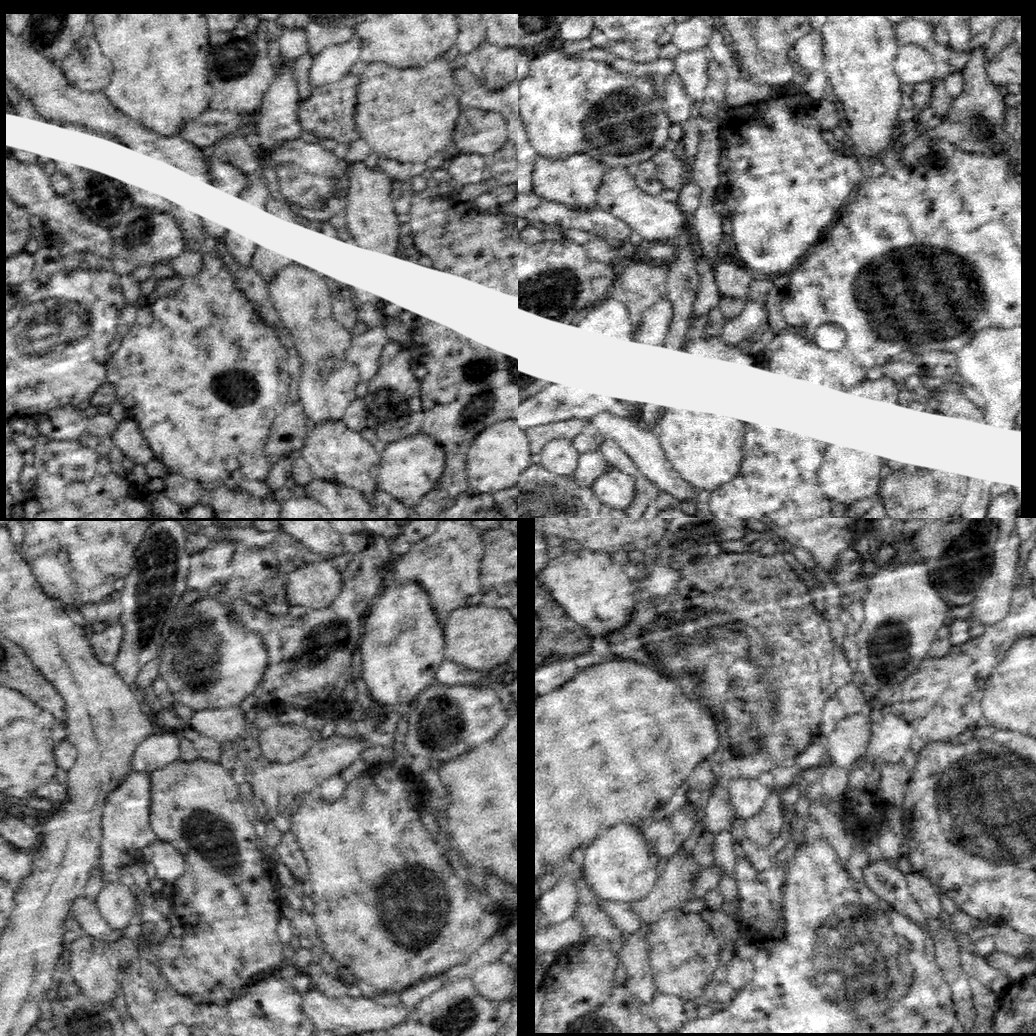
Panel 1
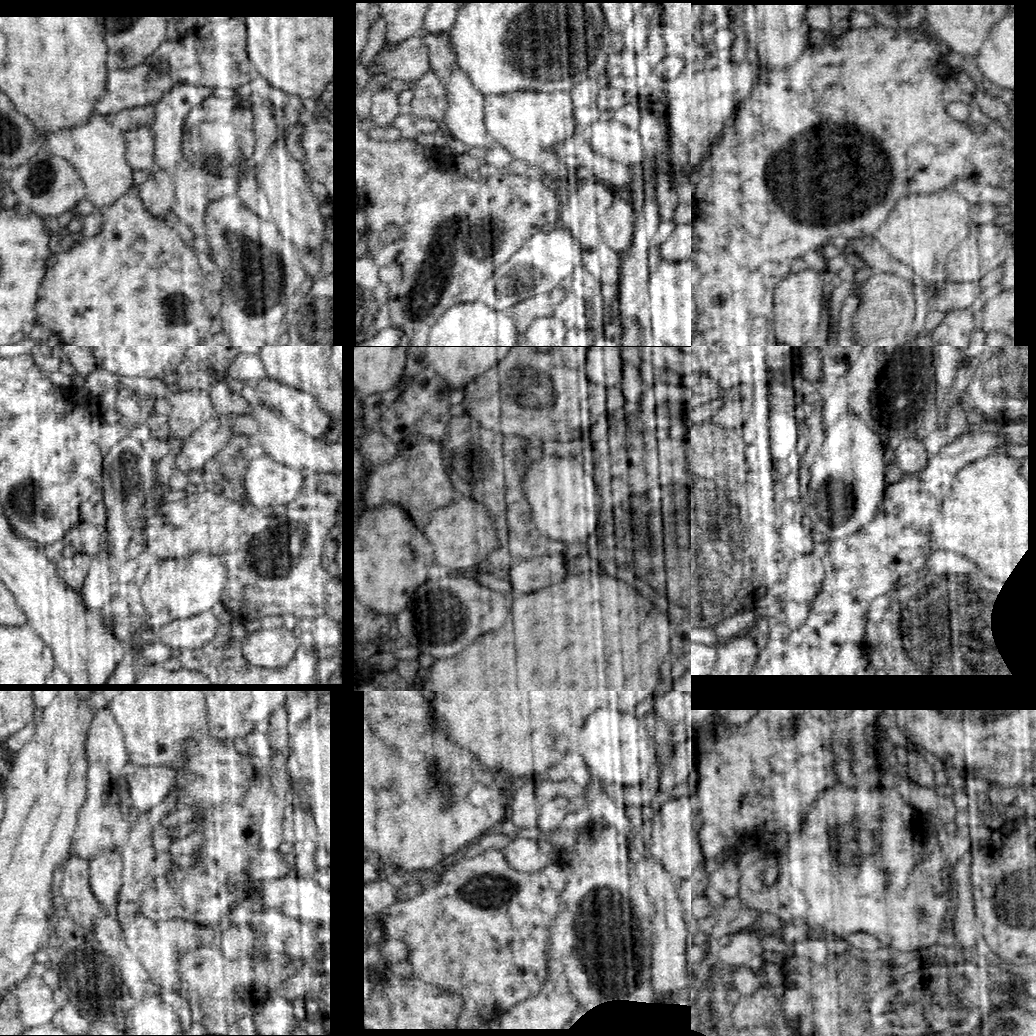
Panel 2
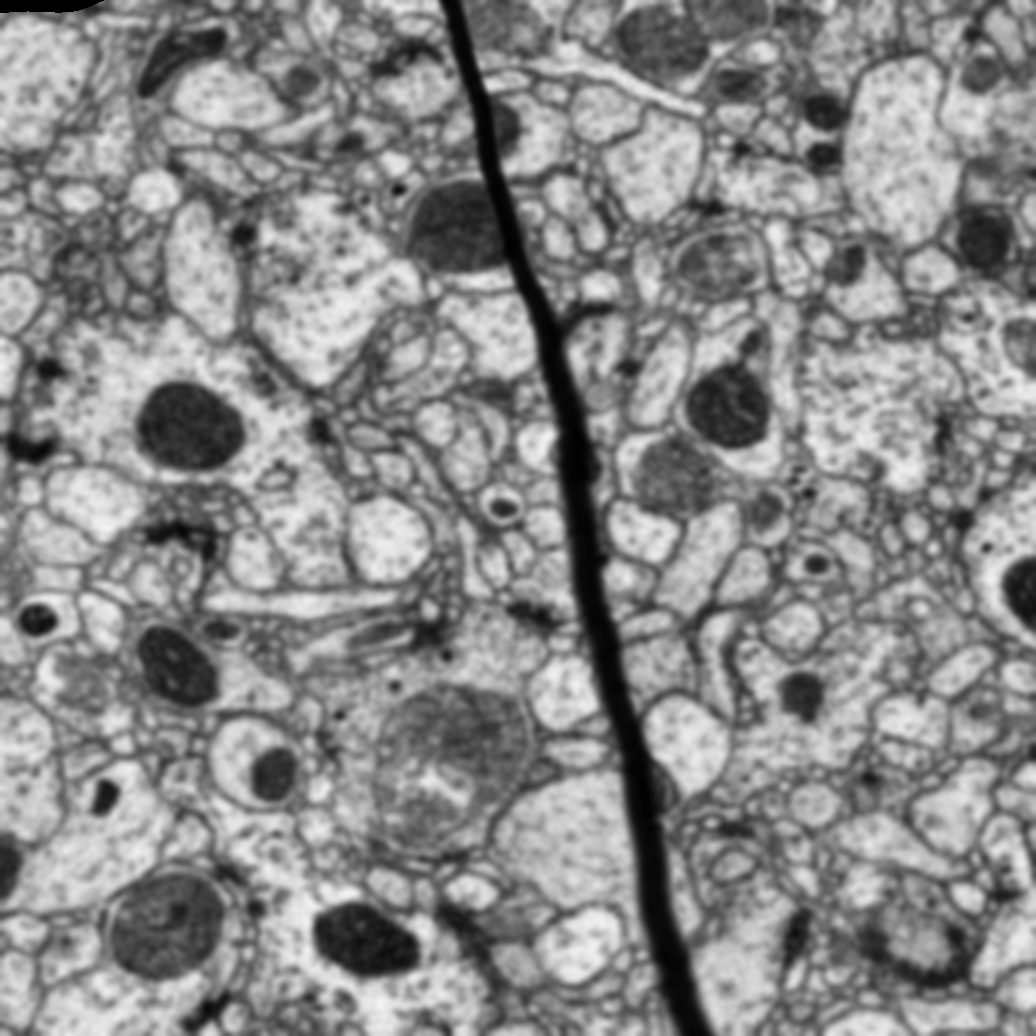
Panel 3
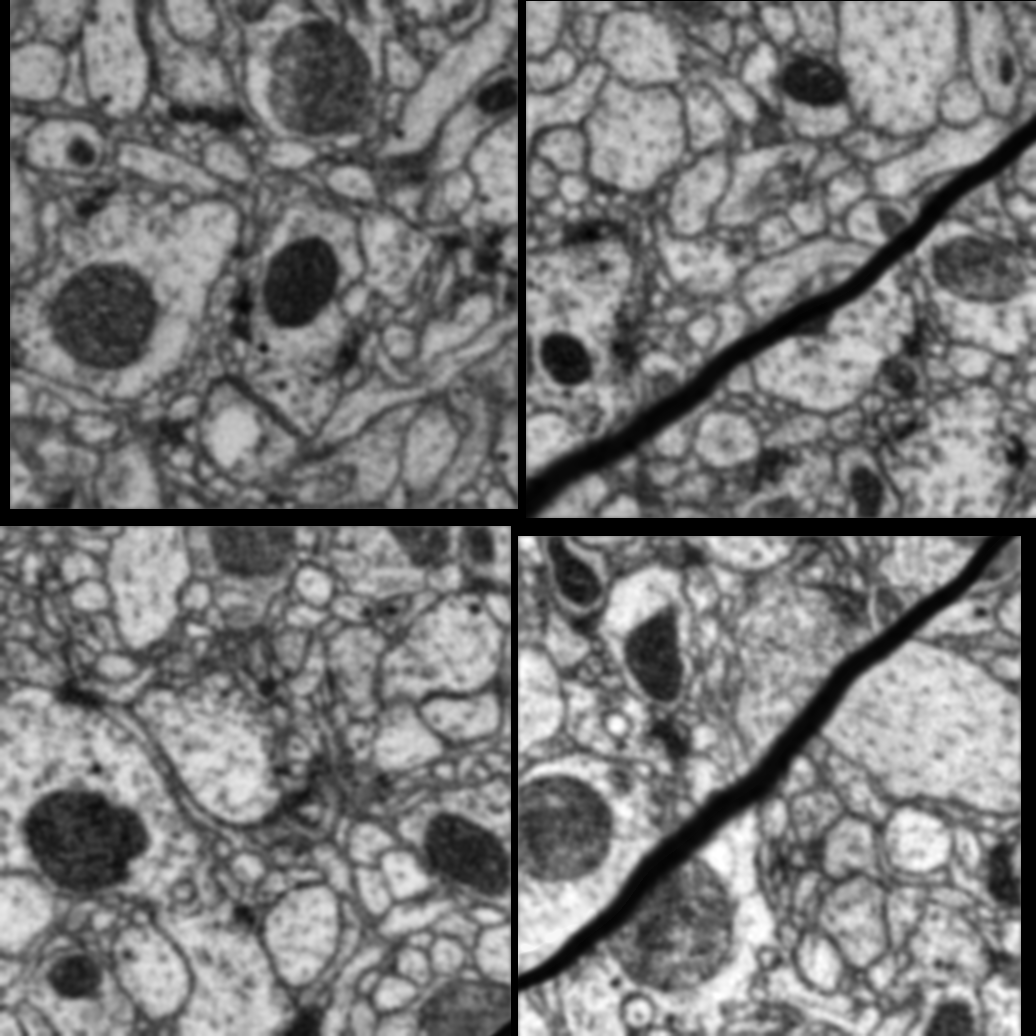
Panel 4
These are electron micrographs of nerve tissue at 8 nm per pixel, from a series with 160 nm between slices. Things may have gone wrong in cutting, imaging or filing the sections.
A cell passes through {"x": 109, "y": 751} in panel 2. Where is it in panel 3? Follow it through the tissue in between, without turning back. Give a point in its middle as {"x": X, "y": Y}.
{"x": 1017, "y": 937}

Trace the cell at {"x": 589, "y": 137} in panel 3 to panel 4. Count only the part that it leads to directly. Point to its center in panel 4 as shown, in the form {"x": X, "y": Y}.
{"x": 640, "y": 48}

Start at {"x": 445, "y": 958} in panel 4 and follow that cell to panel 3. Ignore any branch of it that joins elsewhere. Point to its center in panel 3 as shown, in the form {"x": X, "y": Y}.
{"x": 544, "y": 524}

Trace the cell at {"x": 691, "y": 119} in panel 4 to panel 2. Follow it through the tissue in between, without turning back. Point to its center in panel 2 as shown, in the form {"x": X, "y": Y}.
{"x": 213, "y": 56}

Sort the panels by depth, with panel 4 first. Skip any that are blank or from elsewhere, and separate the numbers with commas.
4, 1, 2, 3

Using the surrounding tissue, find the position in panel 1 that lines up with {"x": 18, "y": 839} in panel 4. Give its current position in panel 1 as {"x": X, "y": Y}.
{"x": 995, "y": 296}

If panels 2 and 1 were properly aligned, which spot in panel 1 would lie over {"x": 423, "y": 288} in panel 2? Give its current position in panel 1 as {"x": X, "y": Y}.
{"x": 465, "y": 406}

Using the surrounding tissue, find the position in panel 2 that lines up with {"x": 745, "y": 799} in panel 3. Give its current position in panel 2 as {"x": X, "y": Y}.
{"x": 333, "y": 641}

